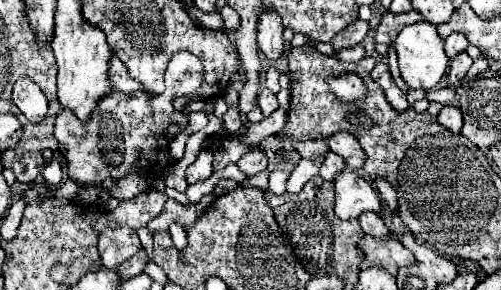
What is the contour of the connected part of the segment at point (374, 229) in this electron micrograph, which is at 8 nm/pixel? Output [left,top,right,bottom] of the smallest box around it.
[359,212,391,238]

